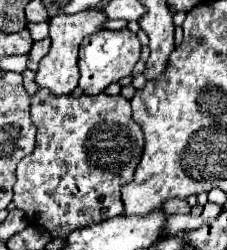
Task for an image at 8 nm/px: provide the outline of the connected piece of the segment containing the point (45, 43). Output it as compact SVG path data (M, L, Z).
M44 38L40 42L34 42L30 54L28 54L28 68L30 70L36 70L38 68L38 62L48 54L50 50L50 38Z

